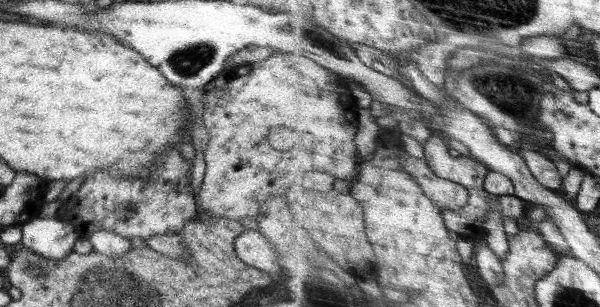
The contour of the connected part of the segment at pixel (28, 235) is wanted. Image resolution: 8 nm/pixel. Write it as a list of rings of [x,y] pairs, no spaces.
[[[62,216],[37,218],[24,223],[20,243],[48,260],[65,258],[75,246],[80,234]]]

